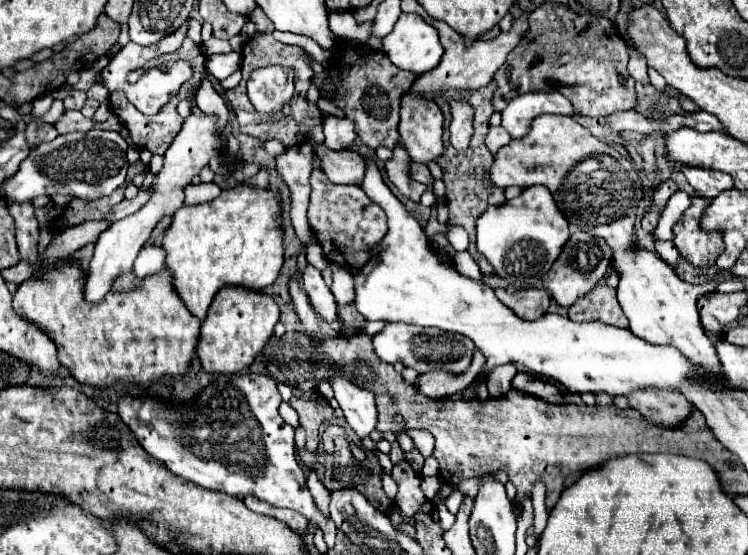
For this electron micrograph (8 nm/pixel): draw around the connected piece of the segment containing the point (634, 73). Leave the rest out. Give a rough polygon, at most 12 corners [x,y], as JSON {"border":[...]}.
{"border":[[629,50],[629,74],[643,86],[649,84],[645,58]]}

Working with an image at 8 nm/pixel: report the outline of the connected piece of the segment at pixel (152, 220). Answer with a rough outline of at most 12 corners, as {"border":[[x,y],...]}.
{"border":[[191,114],[151,182],[149,202],[105,230],[85,300],[133,268],[155,226],[221,148],[215,116]]}

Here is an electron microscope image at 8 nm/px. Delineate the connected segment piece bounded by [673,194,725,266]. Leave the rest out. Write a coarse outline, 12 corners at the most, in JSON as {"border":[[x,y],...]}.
{"border":[[709,198],[673,226],[675,246],[695,266],[713,266],[725,250],[719,230],[701,230]]}

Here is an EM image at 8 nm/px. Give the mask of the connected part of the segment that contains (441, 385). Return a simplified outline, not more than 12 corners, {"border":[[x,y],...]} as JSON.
{"border":[[485,358],[465,372],[431,370],[417,378],[417,388],[431,396],[461,392],[477,378]]}

